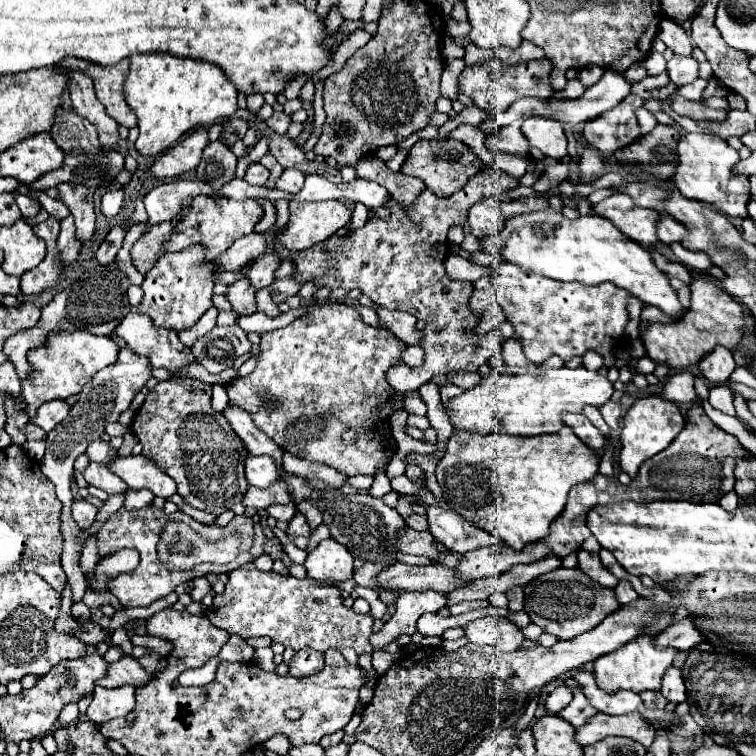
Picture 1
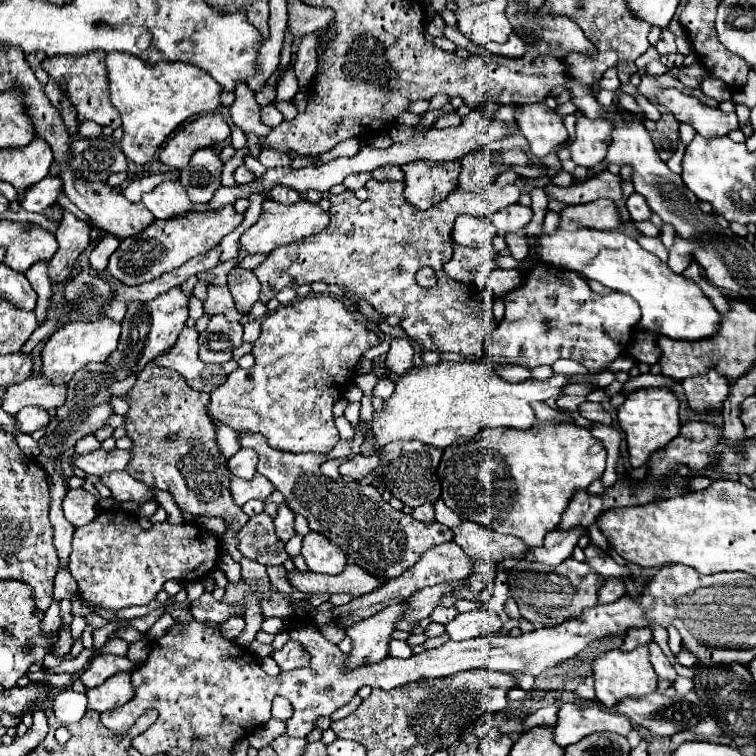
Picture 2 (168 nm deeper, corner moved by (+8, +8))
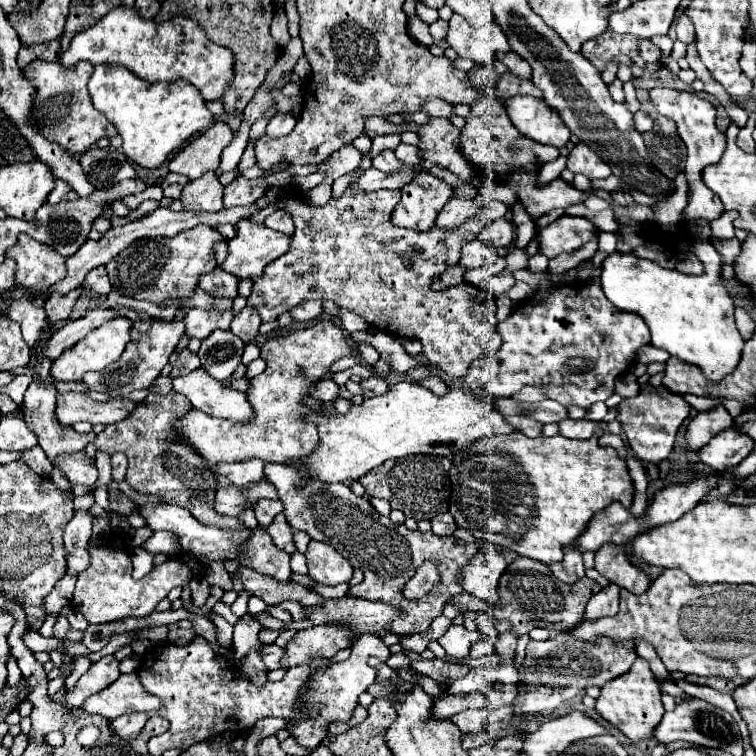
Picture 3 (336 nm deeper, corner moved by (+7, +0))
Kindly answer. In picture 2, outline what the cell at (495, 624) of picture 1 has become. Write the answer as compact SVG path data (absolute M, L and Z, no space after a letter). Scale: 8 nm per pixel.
M469 611L459 613L451 623L445 625L445 631L449 639L453 641L465 641L479 635L495 635L499 631L501 623L493 611Z

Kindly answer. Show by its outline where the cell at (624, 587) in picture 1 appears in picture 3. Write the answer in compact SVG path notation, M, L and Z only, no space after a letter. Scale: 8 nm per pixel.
M610 583L602 591L598 591L594 597L590 597L586 605L584 619L598 619L598 617L612 617L618 613L618 599L620 599L620 587Z

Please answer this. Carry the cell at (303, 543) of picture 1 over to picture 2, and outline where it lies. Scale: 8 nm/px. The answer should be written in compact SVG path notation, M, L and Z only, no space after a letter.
M281 503L279 509L277 509L277 517L275 517L275 533L277 537L287 543L293 535L295 535L295 529L293 529L293 511L287 507L287 503Z

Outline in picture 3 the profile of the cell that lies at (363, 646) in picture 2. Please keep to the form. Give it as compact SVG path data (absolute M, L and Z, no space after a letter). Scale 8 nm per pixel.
M370 633L360 635L352 643L350 649L352 649L352 653L346 661L334 663L328 669L318 671L310 679L310 685L306 687L306 693L302 693L302 709L310 715L310 719L302 721L302 723L294 723L292 735L300 745L304 745L312 751L320 745L322 735L326 735L326 729L332 721L348 721L352 717L352 711L358 705L358 695L364 693L366 687L376 681L376 669L368 665L368 659L372 655L376 655L380 661L386 661L390 657L390 651L384 645L384 641L378 635L370 635Z

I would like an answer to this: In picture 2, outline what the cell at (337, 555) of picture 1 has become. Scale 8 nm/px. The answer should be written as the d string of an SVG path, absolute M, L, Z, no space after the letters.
M309 531L303 537L303 551L305 563L313 573L325 573L325 575L337 575L345 569L345 553L331 543L325 535Z

